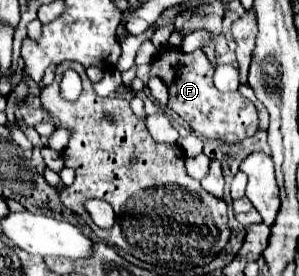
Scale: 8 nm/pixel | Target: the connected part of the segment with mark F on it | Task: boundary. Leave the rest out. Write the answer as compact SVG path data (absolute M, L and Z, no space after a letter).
M177 49L163 51L151 63L151 77L159 77L169 87L167 107L175 111L181 119L185 119L191 125L191 129L201 137L237 143L257 133L255 105L239 91L221 93L213 85L213 65L201 49L193 53L181 53Z

